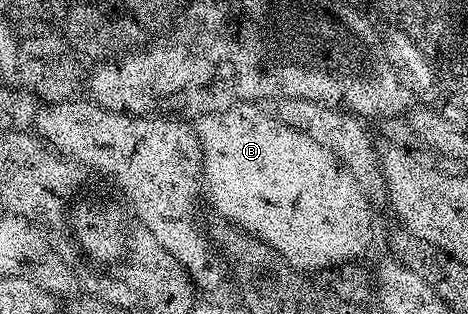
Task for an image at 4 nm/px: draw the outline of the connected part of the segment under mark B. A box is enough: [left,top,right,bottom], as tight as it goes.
[196,102,370,274]

